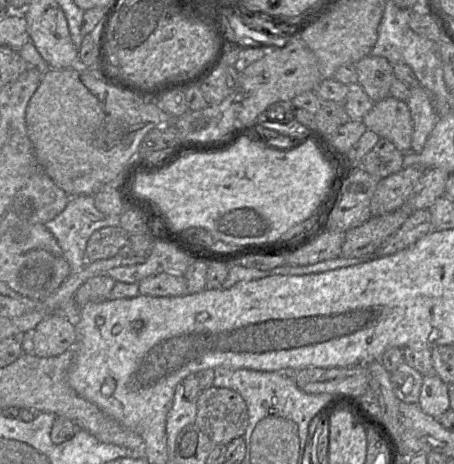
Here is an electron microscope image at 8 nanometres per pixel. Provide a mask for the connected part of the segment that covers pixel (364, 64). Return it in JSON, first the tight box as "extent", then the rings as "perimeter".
{"extent":[355,55,395,102],"perimeter":[[[368,55],[355,63],[358,84],[374,102],[390,96],[390,86],[395,79],[393,65],[384,57]]]}

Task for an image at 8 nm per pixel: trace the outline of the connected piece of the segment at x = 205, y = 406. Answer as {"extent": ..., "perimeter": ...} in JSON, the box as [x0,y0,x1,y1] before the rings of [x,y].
{"extent":[194,386,248,445],"perimeter":[[[212,386],[201,390],[196,407],[194,423],[214,444],[227,445],[243,437],[248,426],[248,408],[238,392]]]}

